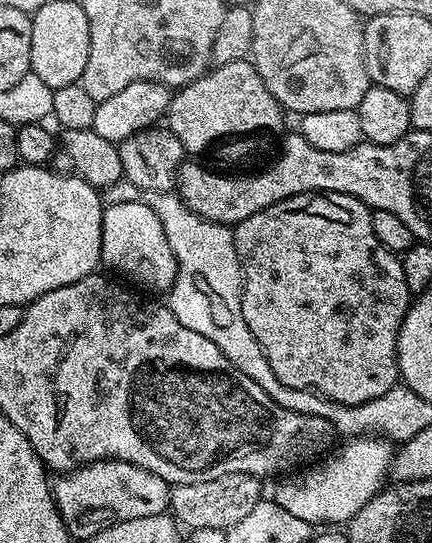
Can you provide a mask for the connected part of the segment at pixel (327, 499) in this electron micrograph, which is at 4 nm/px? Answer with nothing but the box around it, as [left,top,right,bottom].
[274,437,394,525]

